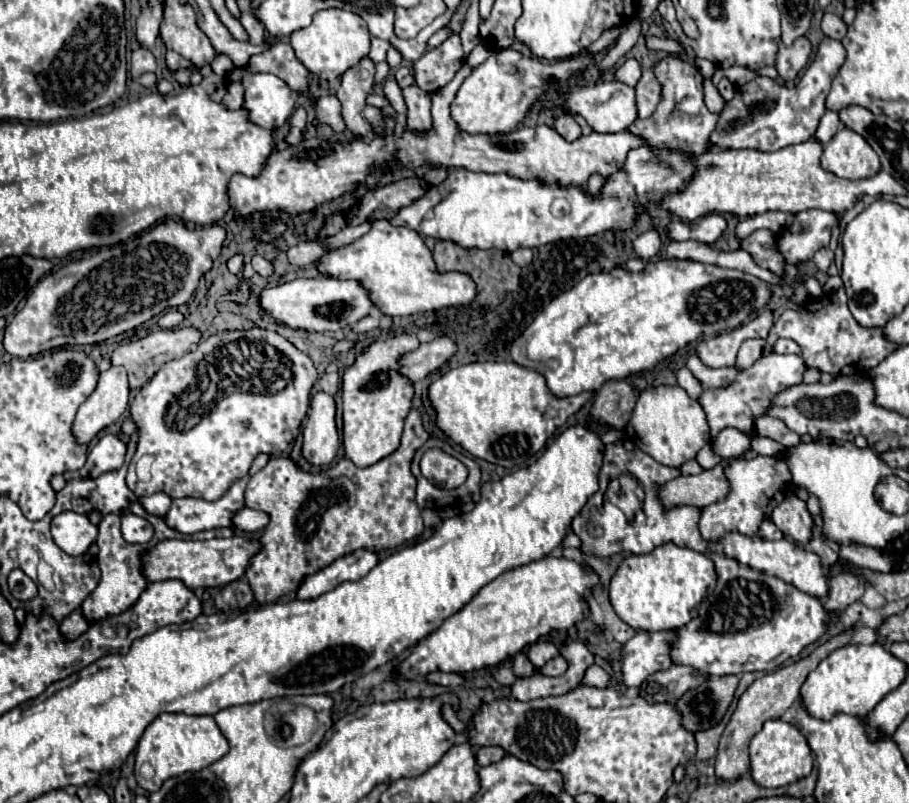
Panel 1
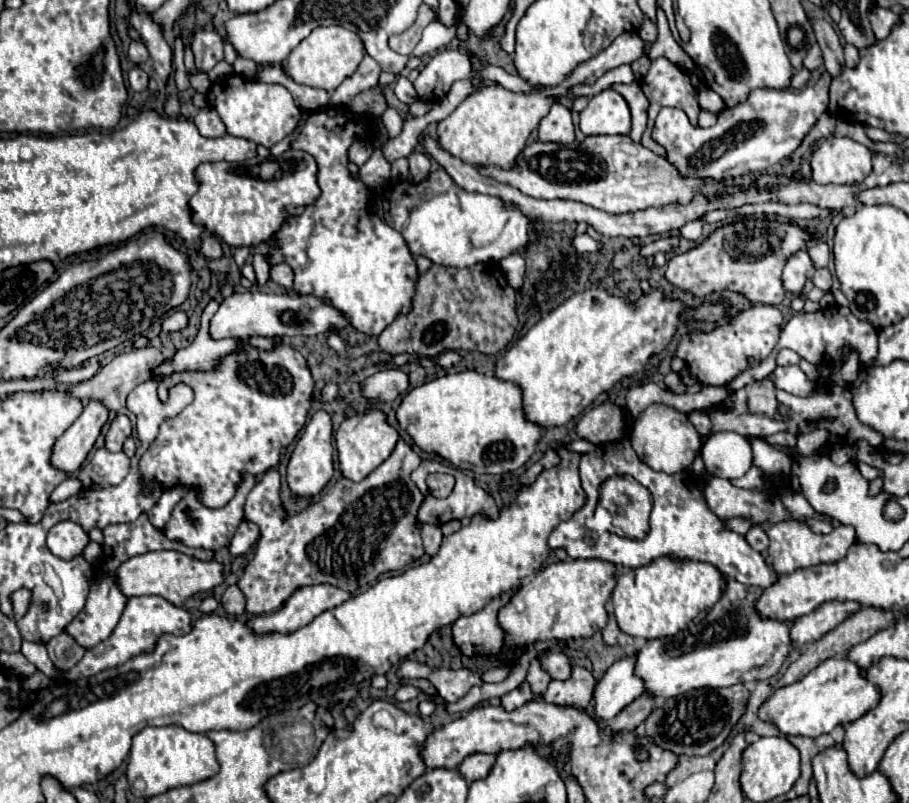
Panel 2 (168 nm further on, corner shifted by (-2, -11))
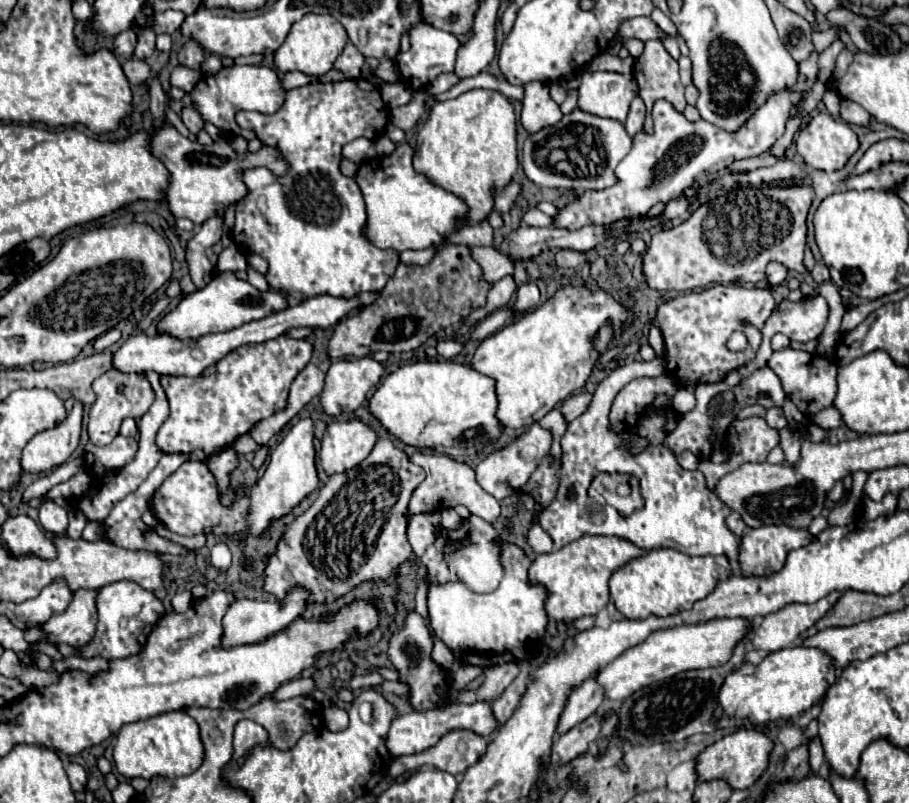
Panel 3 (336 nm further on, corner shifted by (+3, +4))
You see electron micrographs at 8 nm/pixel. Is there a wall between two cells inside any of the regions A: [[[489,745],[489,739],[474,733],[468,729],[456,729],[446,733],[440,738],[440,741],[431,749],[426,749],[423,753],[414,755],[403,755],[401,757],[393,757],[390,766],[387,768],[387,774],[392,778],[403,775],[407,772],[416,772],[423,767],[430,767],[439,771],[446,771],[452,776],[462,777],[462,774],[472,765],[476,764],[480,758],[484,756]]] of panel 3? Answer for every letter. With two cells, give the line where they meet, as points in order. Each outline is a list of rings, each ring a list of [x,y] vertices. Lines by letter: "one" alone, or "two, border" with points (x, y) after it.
A: one

